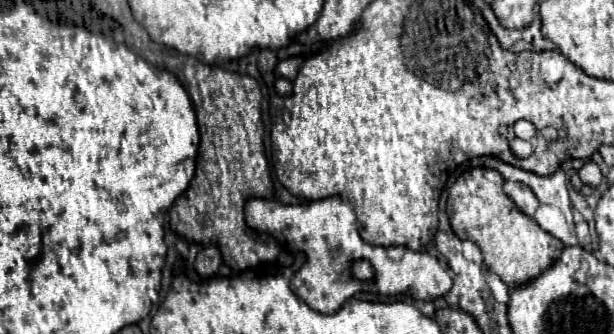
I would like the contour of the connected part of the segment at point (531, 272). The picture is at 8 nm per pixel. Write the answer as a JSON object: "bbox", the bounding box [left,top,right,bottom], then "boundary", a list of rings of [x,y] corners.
{"bbox":[446,167,564,285],"boundary":[[[474,167],[462,173],[450,187],[446,211],[452,231],[460,239],[470,239],[482,249],[488,271],[500,275],[500,279],[508,285],[520,285],[546,271],[560,257],[564,245],[540,229],[532,217],[520,213],[514,201],[504,193],[502,183],[504,179],[496,173],[496,169]]]}

